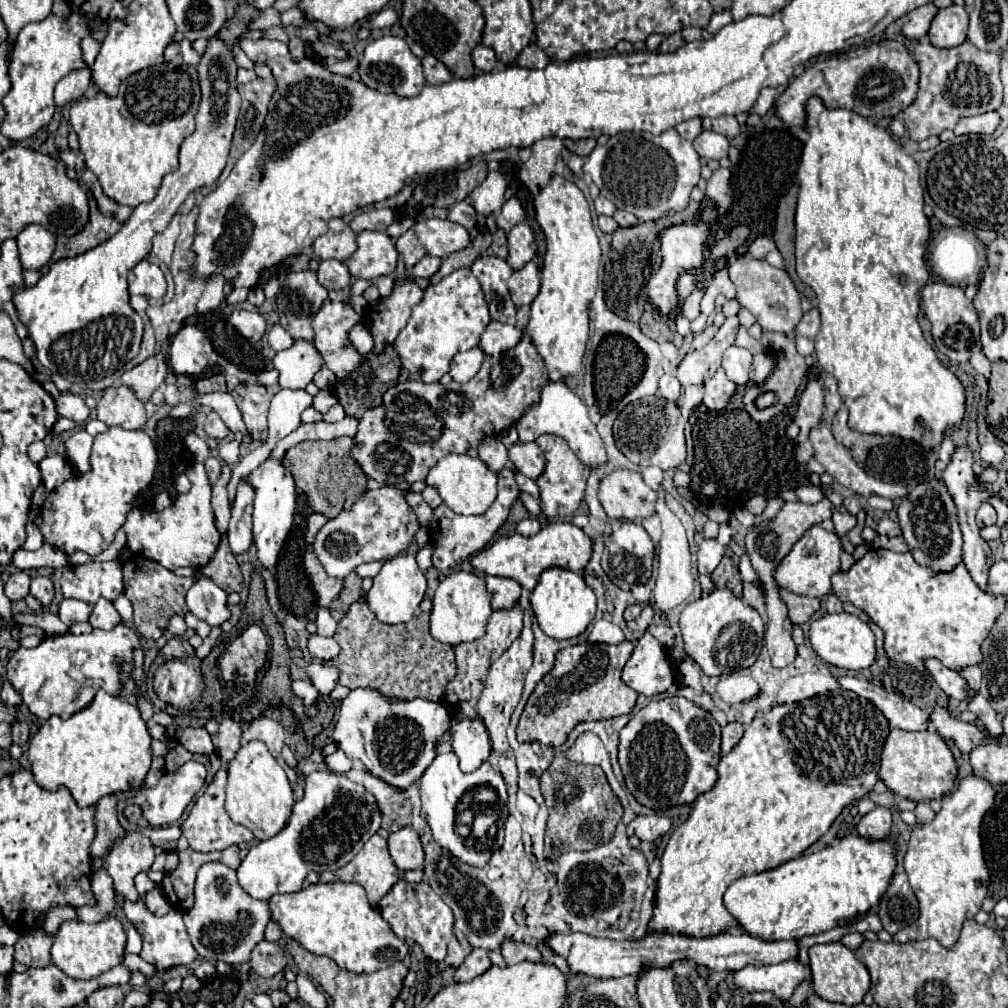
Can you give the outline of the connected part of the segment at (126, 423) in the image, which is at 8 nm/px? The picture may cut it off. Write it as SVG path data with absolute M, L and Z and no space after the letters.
M108 387L98 401L98 419L106 425L120 425L124 429L142 429L146 423L144 403L136 399L130 387Z

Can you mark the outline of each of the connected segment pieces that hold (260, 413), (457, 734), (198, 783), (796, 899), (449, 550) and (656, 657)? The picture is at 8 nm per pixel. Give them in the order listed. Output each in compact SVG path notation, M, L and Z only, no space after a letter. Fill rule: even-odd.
M228 365L226 371L226 383L228 383L228 393L232 393L232 397L236 399L246 429L250 431L254 441L264 443L266 435L268 435L268 407L270 407L270 399L280 391L280 385L260 385L256 373L252 371L244 371L238 369L236 365ZM242 381L246 381L246 385L242 385Z
M462 719L454 725L452 751L460 759L460 769L470 773L490 757L490 735L482 719Z
M186 761L180 769L172 771L172 773L164 773L160 783L152 789L146 789L142 795L138 797L128 798L118 803L118 817L120 824L125 829L125 820L123 820L123 810L127 805L136 804L142 807L142 813L144 813L144 819L152 825L152 827L164 827L164 825L170 825L174 823L176 819L180 819L180 815L184 813L186 805L192 801L192 797L202 789L204 785L204 779L206 779L206 767L200 763L200 761Z
M848 835L840 839L836 845L830 845L812 855L800 855L792 861L782 863L772 871L740 877L726 889L724 907L738 921L738 925L756 939L780 941L780 939L800 939L804 935L816 935L834 929L838 925L844 925L850 919L856 919L858 915L864 915L870 907L874 907L880 901L896 869L894 853L896 849L888 839L868 841L860 835Z
M506 467L502 473L498 473L498 495L496 495L496 501L492 503L492 507L486 513L482 513L482 515L458 515L450 507L440 505L434 511L434 517L428 525L430 541L432 541L432 545L436 545L436 551L432 555L434 567L440 569L440 571L446 571L446 569L462 563L470 555L478 553L480 549L484 549L488 545L488 541L494 537L496 529L508 519L510 507L518 499L518 495L520 495L520 489L514 481L514 467Z
M644 633L644 637L638 639L622 669L622 681L646 697L660 695L672 685L672 669L666 661L664 649L650 633Z

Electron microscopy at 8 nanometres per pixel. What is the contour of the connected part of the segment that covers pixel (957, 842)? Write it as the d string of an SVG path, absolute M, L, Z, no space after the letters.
M968 775L962 779L958 789L944 797L942 809L932 823L914 827L908 851L904 857L904 869L910 887L918 899L918 921L900 929L892 939L914 941L914 939L936 939L946 949L952 949L958 941L962 923L974 919L980 911L984 897L988 895L988 867L982 853L980 823L986 811L994 805L996 791L978 775Z

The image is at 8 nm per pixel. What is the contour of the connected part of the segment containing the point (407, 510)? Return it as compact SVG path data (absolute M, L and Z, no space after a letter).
M378 487L366 491L350 509L342 509L334 519L316 533L314 551L330 577L344 579L358 565L370 561L386 561L408 549L420 529L414 509L406 501L406 493L394 487Z

